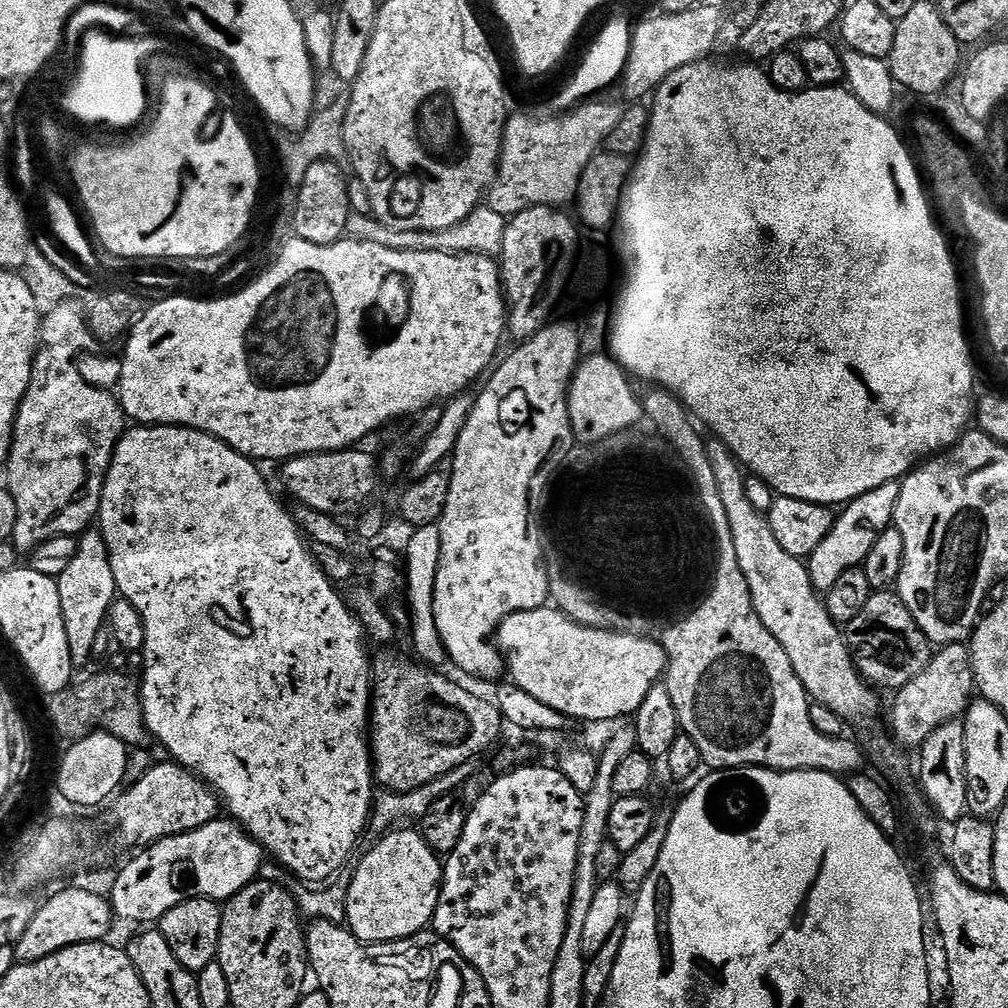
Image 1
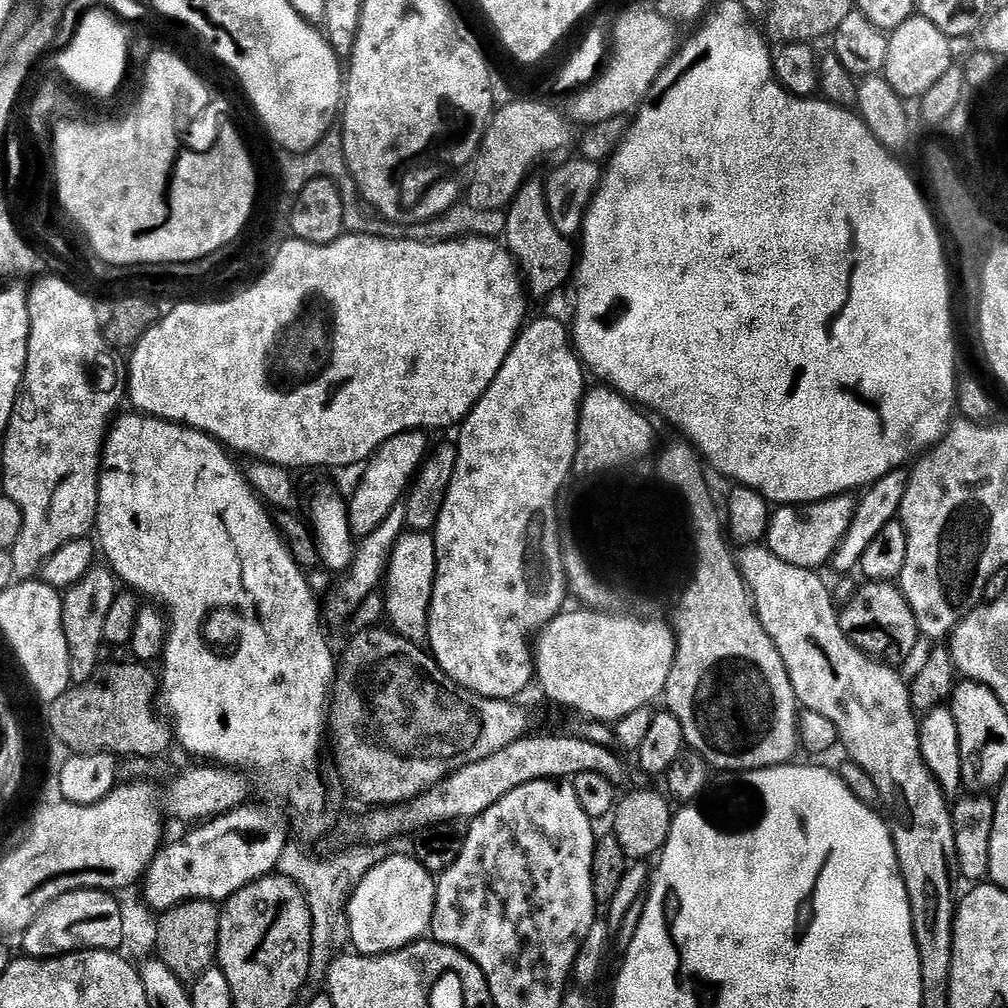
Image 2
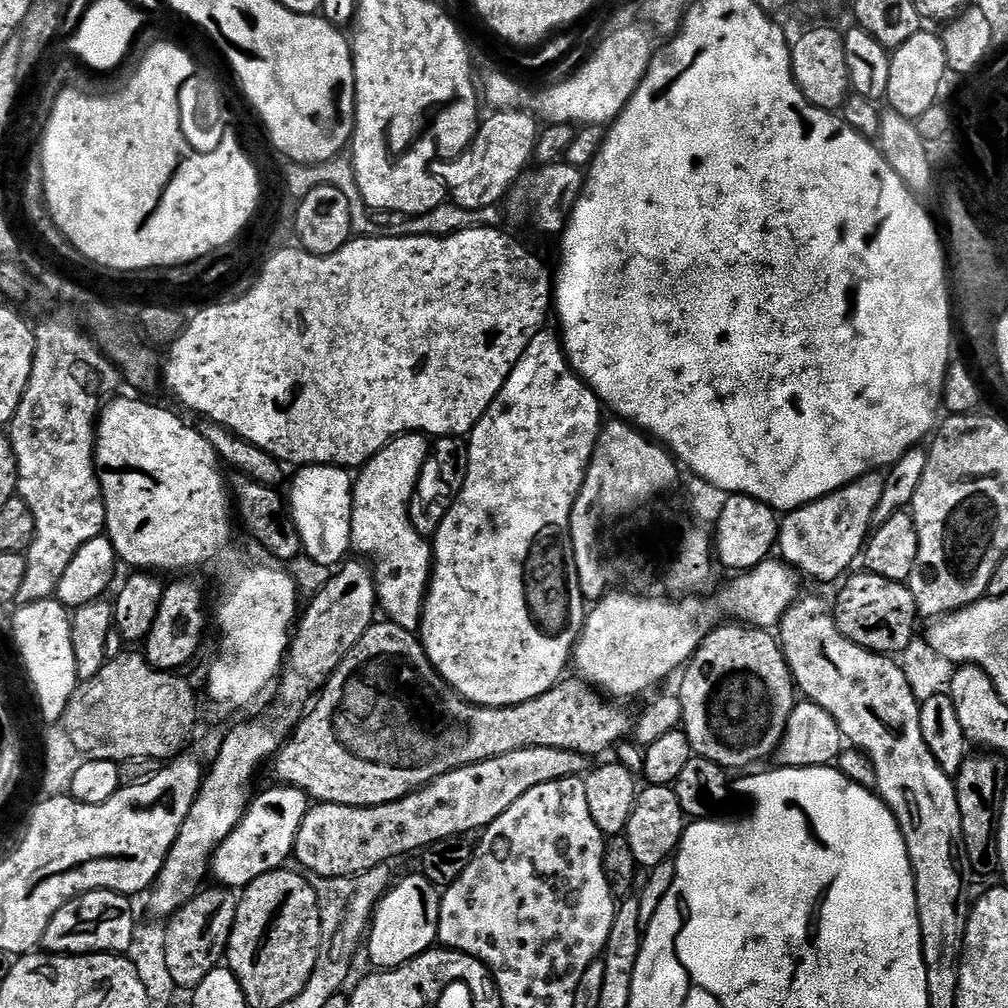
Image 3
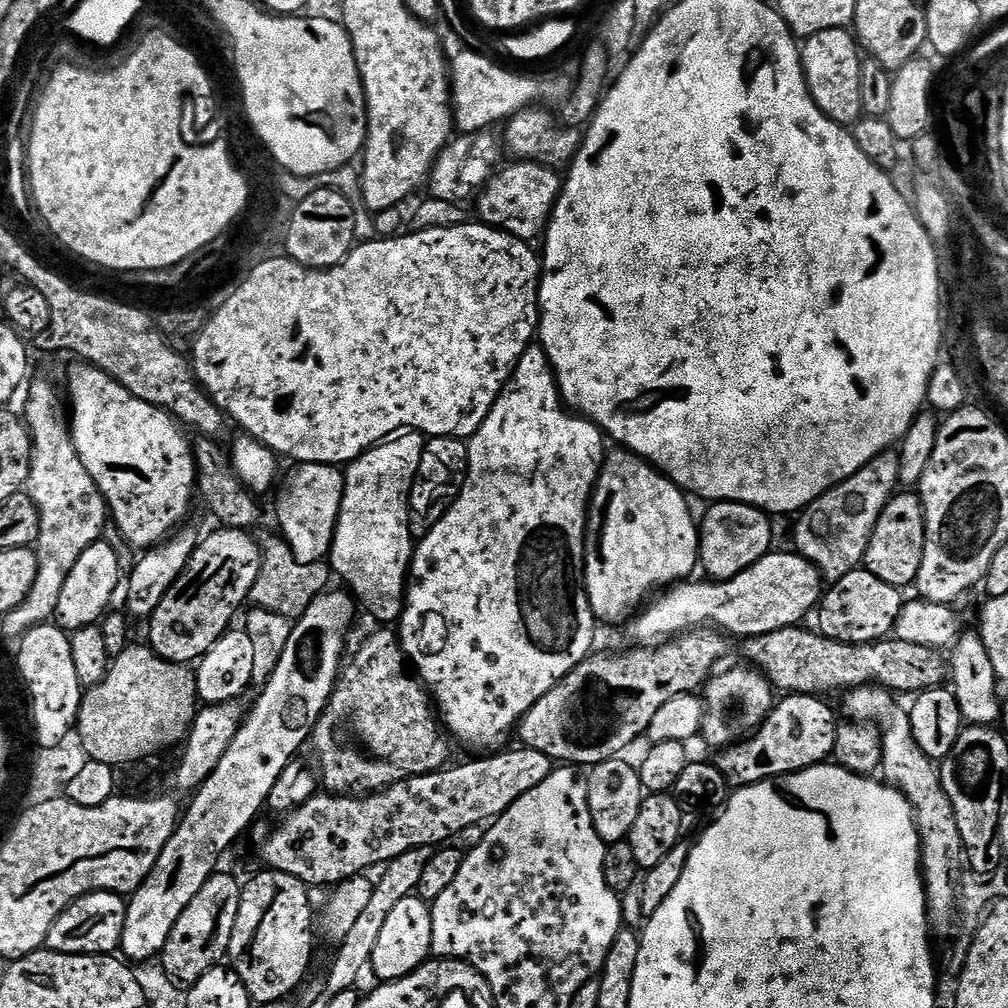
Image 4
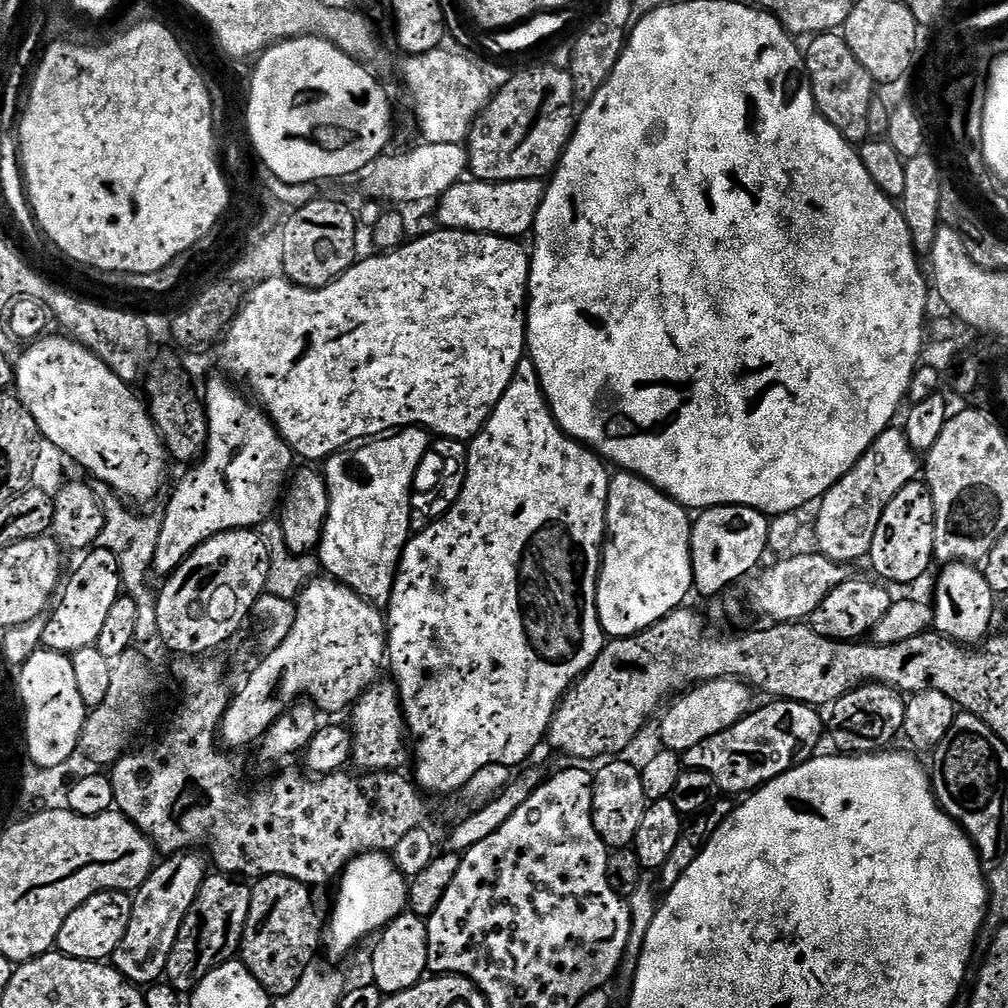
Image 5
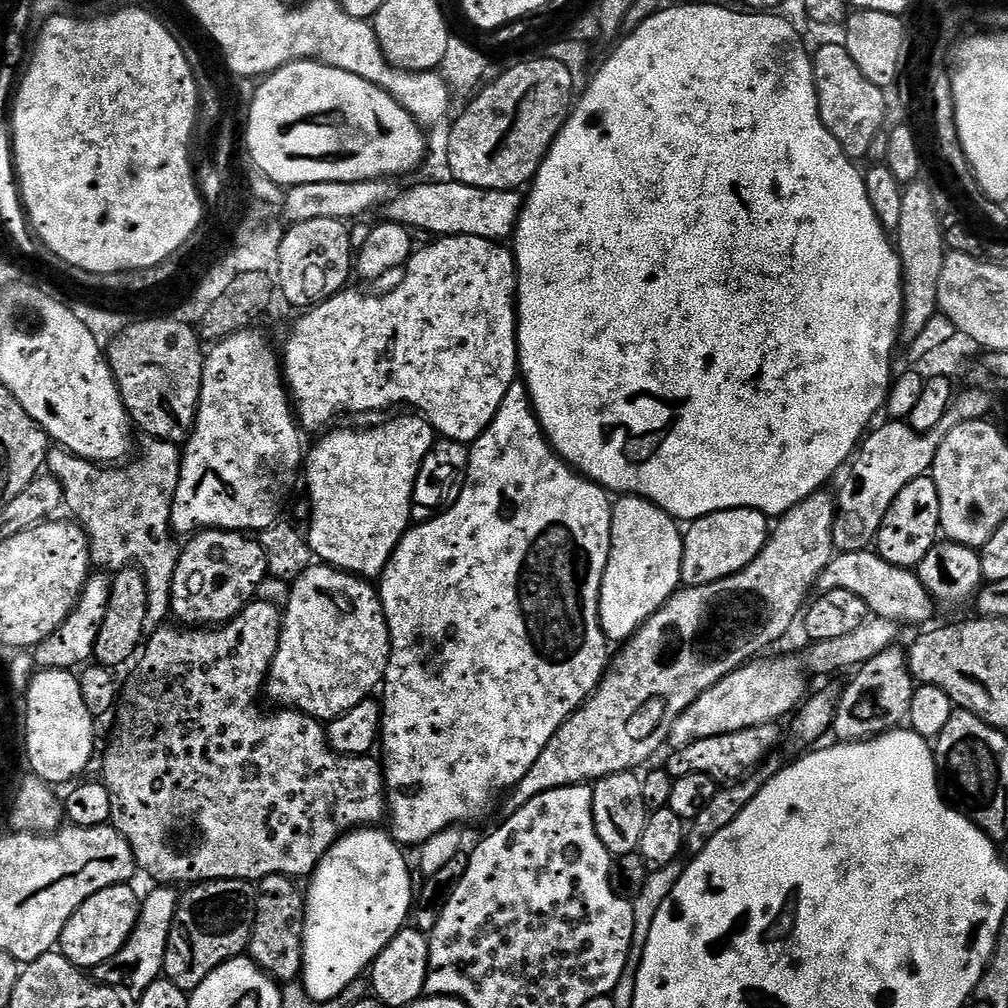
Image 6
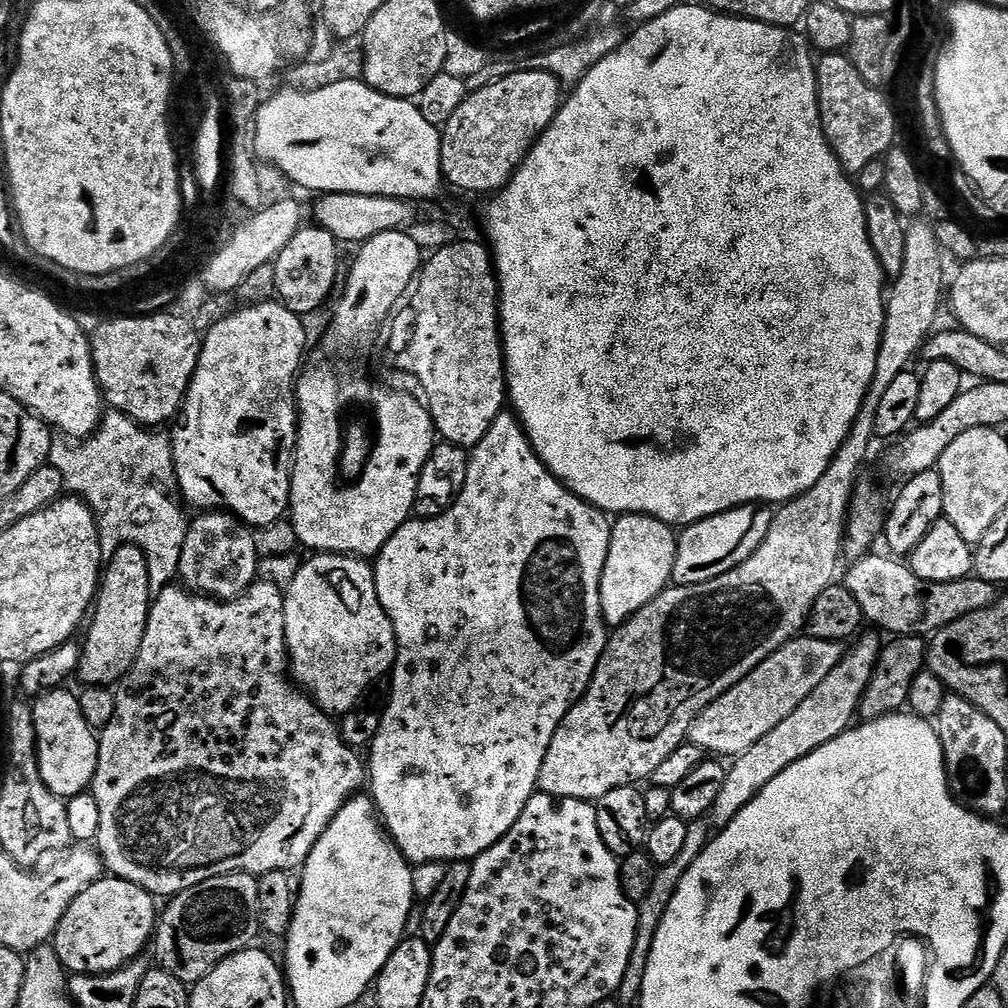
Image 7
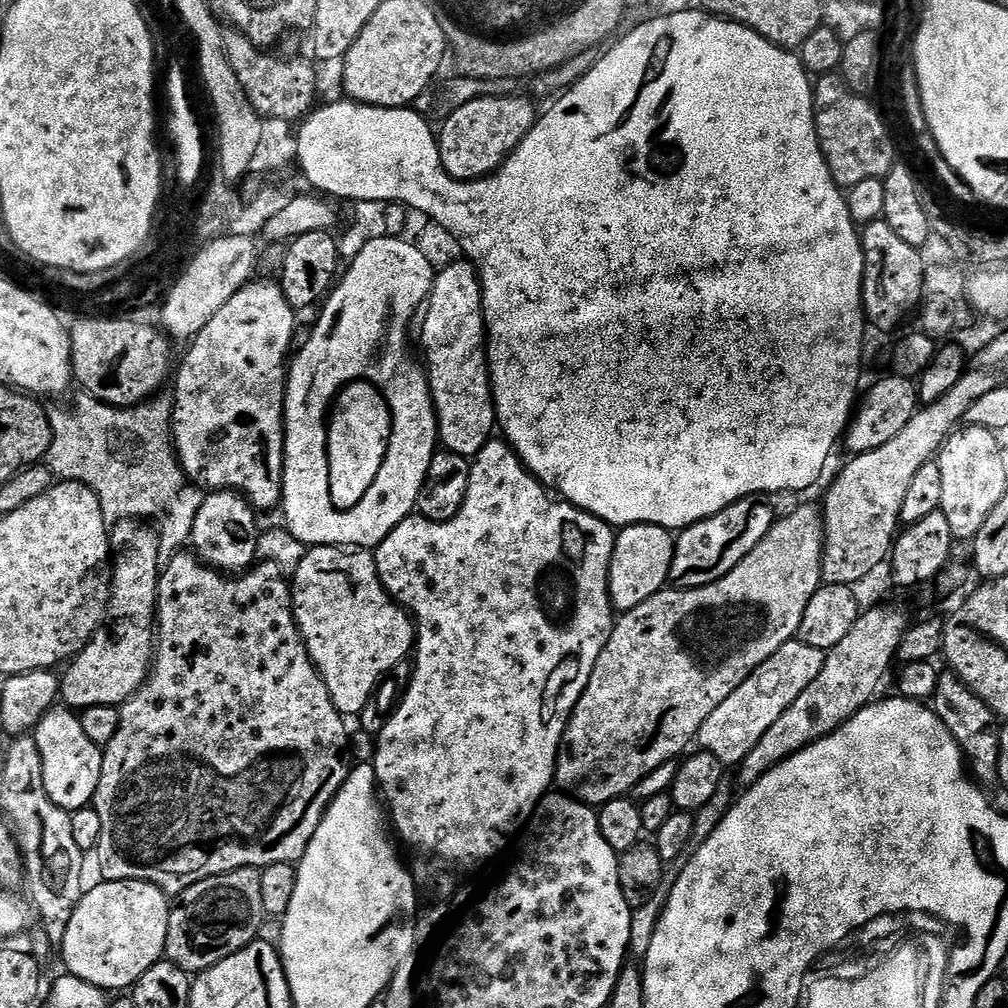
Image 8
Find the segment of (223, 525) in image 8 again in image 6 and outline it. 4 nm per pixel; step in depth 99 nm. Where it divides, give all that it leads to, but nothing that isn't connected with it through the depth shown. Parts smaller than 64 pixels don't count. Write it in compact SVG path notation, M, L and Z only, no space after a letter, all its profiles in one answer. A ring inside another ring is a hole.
M201 530L191 537L187 545L183 545L180 561L172 583L173 617L177 616L179 623L184 626L219 626L228 623L247 604L257 599L260 583L264 576L269 575L266 554L262 550L259 539L243 532L226 532L223 530Z

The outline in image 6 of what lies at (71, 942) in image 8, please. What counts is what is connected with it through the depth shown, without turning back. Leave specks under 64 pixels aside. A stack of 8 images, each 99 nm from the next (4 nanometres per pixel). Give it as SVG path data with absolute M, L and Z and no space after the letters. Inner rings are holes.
M115 884L106 890L95 892L66 922L60 935L59 951L71 964L75 964L81 970L99 969L107 960L113 960L120 953L122 946L136 928L136 923L140 921L141 907L142 901L136 897L135 890L128 884Z

